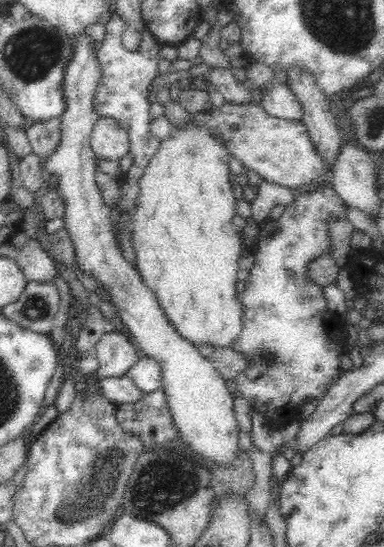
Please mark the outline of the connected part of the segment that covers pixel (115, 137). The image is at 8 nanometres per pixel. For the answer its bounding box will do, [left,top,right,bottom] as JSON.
[90,117,129,161]

